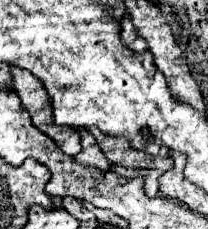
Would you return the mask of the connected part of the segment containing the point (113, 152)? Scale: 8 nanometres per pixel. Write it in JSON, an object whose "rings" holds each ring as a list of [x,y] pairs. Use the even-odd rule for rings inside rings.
{"rings":[[[96,136],[96,142],[104,150],[104,156],[112,164],[118,164],[118,166],[126,166],[126,168],[160,168],[164,172],[174,166],[174,160],[170,156],[166,160],[162,160],[160,156],[150,156],[146,152],[136,152],[126,138]]]}

